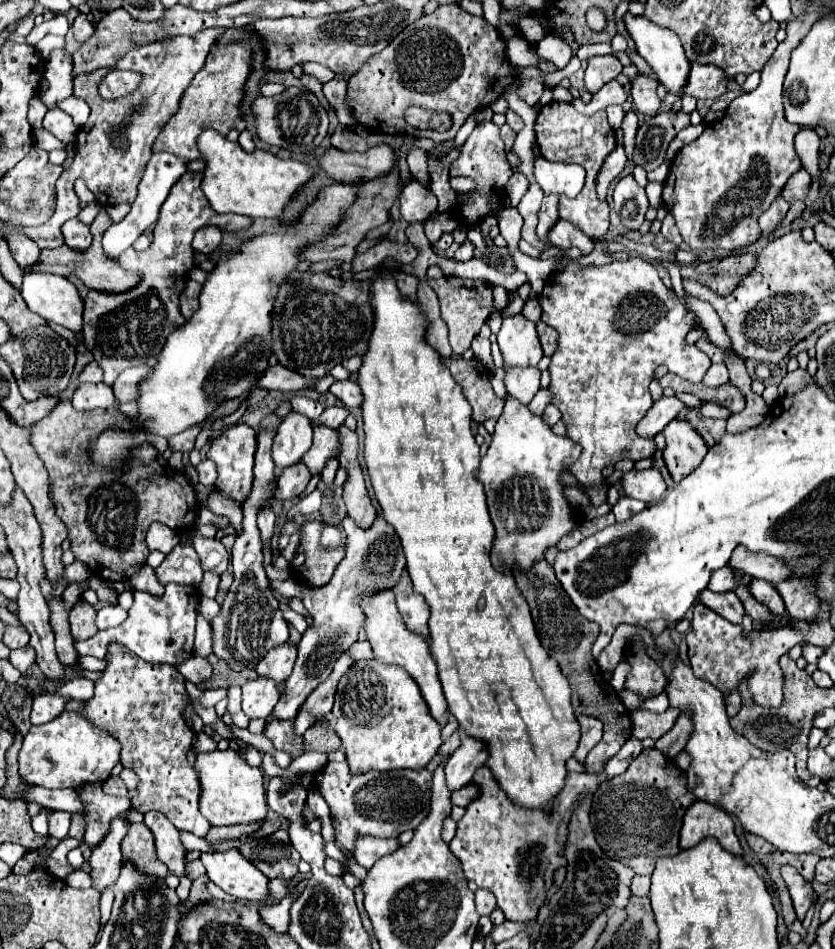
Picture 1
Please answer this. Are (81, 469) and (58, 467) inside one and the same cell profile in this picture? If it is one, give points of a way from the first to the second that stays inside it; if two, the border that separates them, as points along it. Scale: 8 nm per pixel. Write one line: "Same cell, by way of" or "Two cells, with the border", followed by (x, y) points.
Same cell, by way of (69, 468)

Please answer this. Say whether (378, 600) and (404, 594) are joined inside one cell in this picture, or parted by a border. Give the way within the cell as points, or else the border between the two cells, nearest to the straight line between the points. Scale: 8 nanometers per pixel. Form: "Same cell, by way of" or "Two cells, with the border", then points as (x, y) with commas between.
Two cells, with the border (392, 589), (397, 609), (407, 629), (417, 635), (422, 635), (425, 638), (426, 644), (429, 645)

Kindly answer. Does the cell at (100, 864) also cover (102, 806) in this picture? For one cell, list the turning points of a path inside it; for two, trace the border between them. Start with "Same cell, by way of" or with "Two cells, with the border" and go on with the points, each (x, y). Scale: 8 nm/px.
Two cells, with the border (92, 848), (95, 848), (105, 838), (105, 835), (107, 835), (107, 833), (109, 832), (110, 822), (116, 816), (124, 815)

